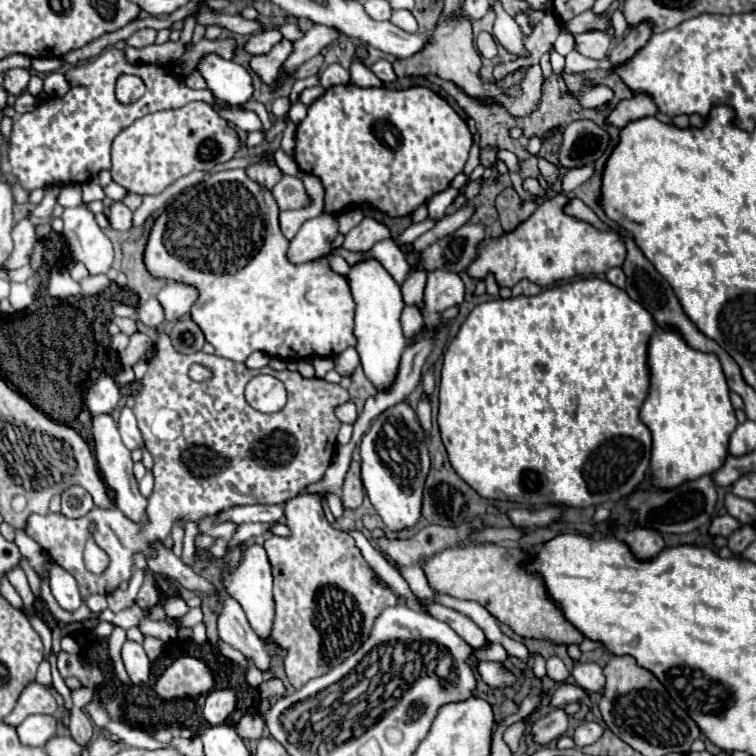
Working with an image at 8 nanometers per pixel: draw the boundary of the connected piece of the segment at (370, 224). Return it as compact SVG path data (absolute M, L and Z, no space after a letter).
M365 217L357 227L353 227L343 241L343 249L347 251L367 251L371 249L377 241L381 239L389 239L391 233L385 225L377 223L371 217Z

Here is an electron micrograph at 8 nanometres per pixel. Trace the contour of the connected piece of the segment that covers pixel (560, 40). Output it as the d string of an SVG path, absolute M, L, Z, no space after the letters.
M560 33L557 38L554 49L562 56L566 56L575 48L575 39L574 36L568 33Z

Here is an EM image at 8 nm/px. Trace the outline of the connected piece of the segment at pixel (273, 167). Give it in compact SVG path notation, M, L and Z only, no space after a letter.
M263 151L261 159L255 161L255 163L249 163L249 165L245 167L245 171L247 171L247 175L249 175L253 181L261 183L261 185L267 187L267 189L273 189L275 183L279 183L279 179L283 177L283 173L281 173L281 169L277 167L277 163L275 163L271 151Z

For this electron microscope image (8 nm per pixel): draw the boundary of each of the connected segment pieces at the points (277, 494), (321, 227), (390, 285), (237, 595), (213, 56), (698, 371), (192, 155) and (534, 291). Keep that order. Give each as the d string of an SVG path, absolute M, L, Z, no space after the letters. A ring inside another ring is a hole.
M159 333L157 341L157 353L149 361L149 369L143 377L143 389L135 397L135 407L133 413L137 417L145 449L153 455L153 475L155 475L155 489L151 497L147 499L147 519L143 523L131 523L119 511L117 507L113 509L91 509L87 515L79 519L69 519L61 513L47 513L47 515L29 515L25 523L25 533L35 539L51 557L53 563L69 571L75 581L79 583L83 599L89 597L91 593L99 595L109 595L119 587L121 581L127 581L133 571L133 553L141 551L143 555L149 553L149 543L151 541L163 541L171 527L175 523L183 525L187 519L201 519L209 517L221 509L229 509L233 505L255 505L255 503L267 503L267 505L281 505L287 499L295 497L305 485L315 483L323 477L327 471L333 451L337 447L337 431L341 421L335 417L333 407L335 403L343 403L349 399L347 389L343 389L339 383L329 383L319 377L305 379L299 371L275 371L271 367L263 369L249 369L245 363L235 363L231 359L223 359L217 355L207 355L203 351L191 353L191 355L179 355L175 347L171 345L169 337L165 333ZM191 363L205 363L211 367L213 377L203 383L195 383L189 379L187 371ZM259 373L269 373L275 375L285 383L287 389L287 405L271 415L265 415L257 409L251 409L251 405L245 401L245 385L249 383L251 377ZM95 521L97 529L95 533L89 533L87 525ZM93 539L107 555L109 555L109 565L101 575L95 575L87 571L85 561L83 561L83 549L85 543Z
M331 215L309 219L301 225L289 243L287 259L291 263L307 263L329 251L331 241L337 237L337 219Z
M361 261L351 267L351 273L347 275L351 293L355 299L355 339L357 339L357 353L363 365L363 371L367 379L377 389L387 389L393 383L393 377L397 373L403 349L407 347L407 339L403 335L399 315L403 305L399 283L375 261Z
M257 543L249 545L247 551L243 551L243 559L239 559L239 563L235 567L231 567L231 571L227 571L227 575L223 575L223 585L225 585L225 593L231 595L235 601L239 601L239 605L243 607L253 631L261 639L265 639L271 633L271 623L273 623L271 565L269 565L265 549Z
M207 53L199 59L197 71L207 81L209 91L231 105L245 103L251 99L253 87L251 87L251 75L245 67L221 59L217 53Z
M659 327L649 341L649 369L651 389L641 407L641 421L653 435L649 461L653 487L663 487L663 491L667 491L667 487L679 487L679 483L687 483L687 479L699 479L703 475L711 475L711 471L719 471L719 467L723 467L723 459L729 455L727 439L737 427L735 409L729 401L729 387L719 359L711 353L691 349L677 331Z
M191 101L179 109L149 113L137 119L127 129L123 129L115 137L111 147L111 175L113 175L113 181L125 187L127 191L133 191L139 195L159 195L171 183L175 183L179 177L189 175L191 171L201 171L201 169L209 171L213 165L229 161L237 149L239 149L239 137L229 127L229 123L211 105L203 101Z
M523 279L511 291L513 291L513 297L519 297L519 295L539 295L541 287L535 285L535 283L531 283L531 281L527 281L527 279Z

